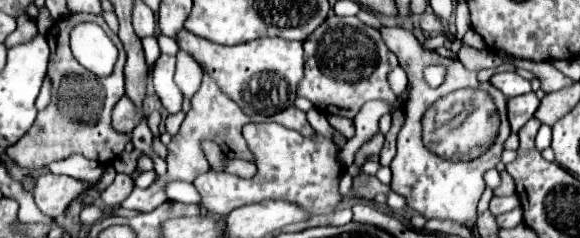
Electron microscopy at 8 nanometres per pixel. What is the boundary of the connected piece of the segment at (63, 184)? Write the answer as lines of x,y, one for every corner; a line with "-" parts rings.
52,172
40,174
34,188
34,202
38,210
50,218
58,218
70,206
70,202
86,192
90,186
70,176
58,176

